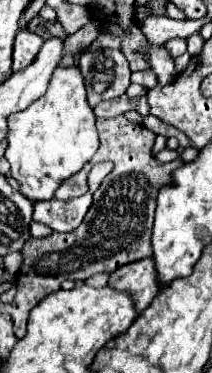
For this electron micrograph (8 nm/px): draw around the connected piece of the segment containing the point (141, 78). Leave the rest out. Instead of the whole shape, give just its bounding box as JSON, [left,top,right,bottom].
[132,69,158,89]

